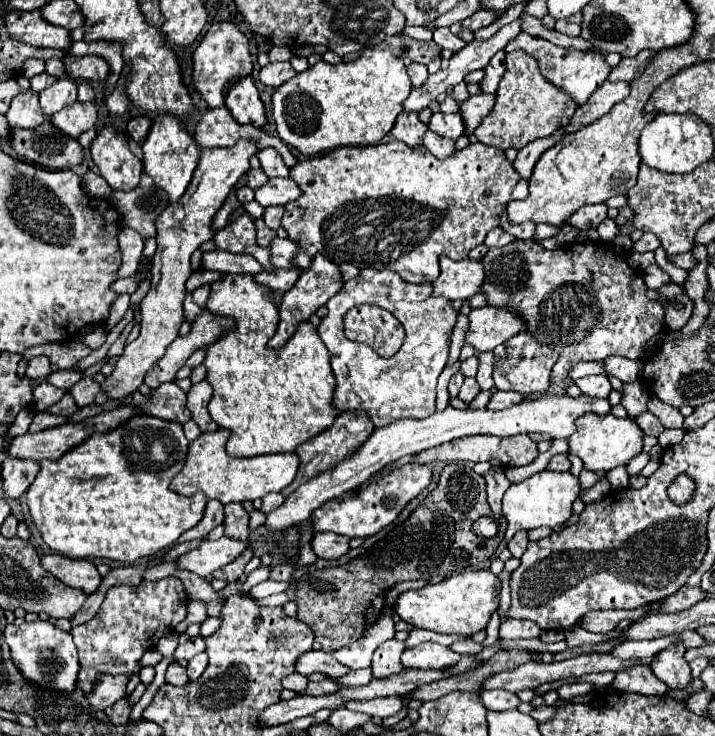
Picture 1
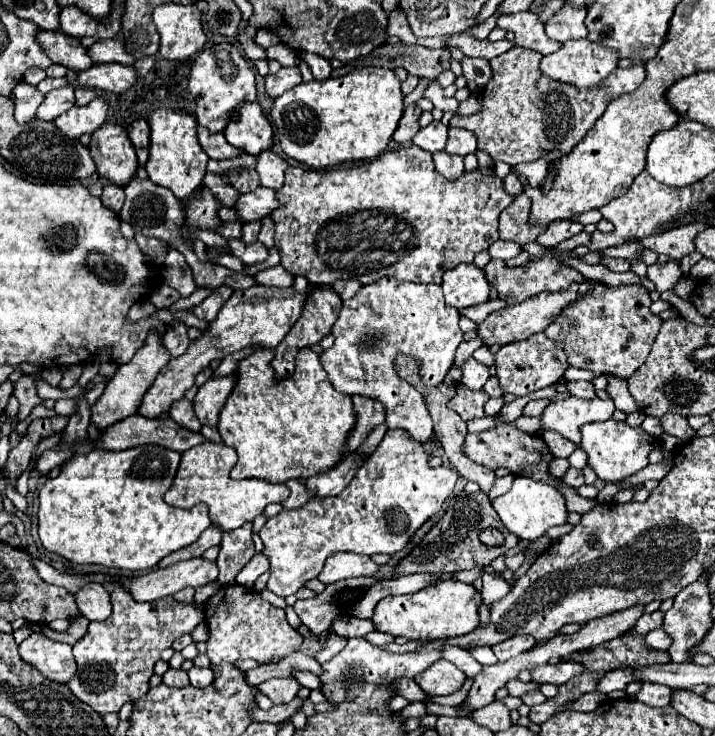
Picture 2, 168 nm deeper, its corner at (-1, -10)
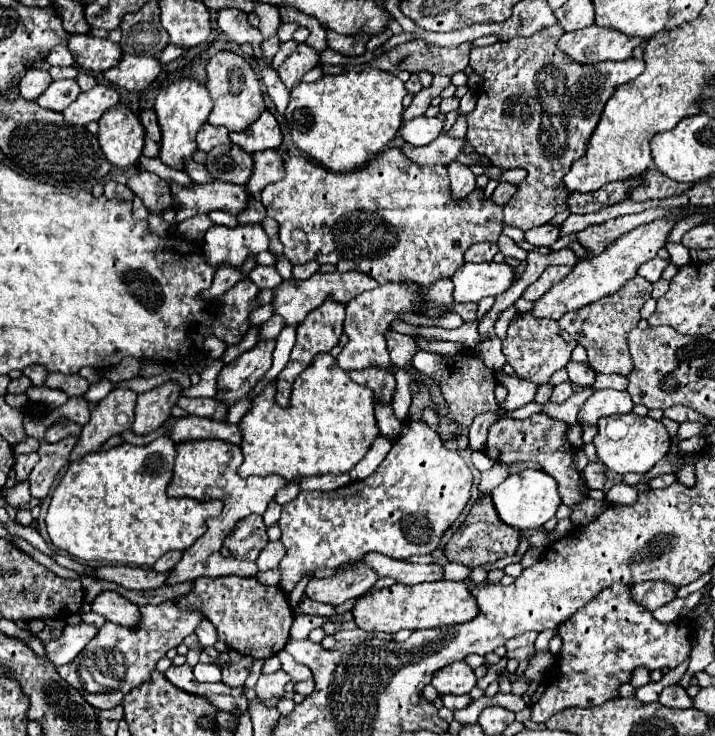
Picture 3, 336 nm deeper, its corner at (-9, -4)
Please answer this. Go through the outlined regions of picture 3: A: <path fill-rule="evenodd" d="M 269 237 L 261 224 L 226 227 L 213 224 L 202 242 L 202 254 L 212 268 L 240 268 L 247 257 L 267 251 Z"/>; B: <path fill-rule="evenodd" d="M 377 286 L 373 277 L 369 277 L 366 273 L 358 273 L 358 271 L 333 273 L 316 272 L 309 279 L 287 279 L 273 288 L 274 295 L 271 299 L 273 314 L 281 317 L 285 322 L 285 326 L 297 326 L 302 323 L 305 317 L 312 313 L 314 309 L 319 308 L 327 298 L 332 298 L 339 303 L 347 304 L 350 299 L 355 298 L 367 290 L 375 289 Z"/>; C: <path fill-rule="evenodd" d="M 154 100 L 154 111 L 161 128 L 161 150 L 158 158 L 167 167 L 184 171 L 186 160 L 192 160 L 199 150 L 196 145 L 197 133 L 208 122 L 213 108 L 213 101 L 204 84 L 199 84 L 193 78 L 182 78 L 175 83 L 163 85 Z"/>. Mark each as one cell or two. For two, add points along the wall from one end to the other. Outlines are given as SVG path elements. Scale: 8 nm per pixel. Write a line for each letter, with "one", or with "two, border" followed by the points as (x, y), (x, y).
A: one
B: one
C: one

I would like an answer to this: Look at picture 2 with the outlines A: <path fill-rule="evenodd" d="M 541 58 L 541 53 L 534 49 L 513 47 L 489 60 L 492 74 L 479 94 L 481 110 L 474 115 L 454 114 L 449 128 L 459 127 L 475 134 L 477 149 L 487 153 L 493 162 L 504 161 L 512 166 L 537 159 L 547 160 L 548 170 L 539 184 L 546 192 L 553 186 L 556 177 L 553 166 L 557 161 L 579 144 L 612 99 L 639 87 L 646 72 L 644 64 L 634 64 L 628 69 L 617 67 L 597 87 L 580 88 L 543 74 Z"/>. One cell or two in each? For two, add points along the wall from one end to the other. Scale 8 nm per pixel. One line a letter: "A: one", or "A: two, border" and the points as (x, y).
A: one

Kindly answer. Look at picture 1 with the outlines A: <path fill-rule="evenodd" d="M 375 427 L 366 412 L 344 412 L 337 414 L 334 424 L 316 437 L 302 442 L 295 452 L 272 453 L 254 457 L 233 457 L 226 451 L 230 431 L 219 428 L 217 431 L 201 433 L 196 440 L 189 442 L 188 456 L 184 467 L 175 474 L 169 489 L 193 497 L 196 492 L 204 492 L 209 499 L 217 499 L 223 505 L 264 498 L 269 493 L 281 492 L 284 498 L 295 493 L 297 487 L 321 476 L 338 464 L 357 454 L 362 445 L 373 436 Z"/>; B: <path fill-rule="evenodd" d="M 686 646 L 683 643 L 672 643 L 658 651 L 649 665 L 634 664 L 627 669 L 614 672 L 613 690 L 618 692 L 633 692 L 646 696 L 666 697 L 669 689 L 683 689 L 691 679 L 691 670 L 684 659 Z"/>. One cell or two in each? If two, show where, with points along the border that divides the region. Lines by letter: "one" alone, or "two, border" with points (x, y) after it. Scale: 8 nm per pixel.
A: two, border (296, 452), (300, 463), (295, 476), (290, 484), (280, 491)
B: two, border (649, 666), (651, 671), (669, 688)

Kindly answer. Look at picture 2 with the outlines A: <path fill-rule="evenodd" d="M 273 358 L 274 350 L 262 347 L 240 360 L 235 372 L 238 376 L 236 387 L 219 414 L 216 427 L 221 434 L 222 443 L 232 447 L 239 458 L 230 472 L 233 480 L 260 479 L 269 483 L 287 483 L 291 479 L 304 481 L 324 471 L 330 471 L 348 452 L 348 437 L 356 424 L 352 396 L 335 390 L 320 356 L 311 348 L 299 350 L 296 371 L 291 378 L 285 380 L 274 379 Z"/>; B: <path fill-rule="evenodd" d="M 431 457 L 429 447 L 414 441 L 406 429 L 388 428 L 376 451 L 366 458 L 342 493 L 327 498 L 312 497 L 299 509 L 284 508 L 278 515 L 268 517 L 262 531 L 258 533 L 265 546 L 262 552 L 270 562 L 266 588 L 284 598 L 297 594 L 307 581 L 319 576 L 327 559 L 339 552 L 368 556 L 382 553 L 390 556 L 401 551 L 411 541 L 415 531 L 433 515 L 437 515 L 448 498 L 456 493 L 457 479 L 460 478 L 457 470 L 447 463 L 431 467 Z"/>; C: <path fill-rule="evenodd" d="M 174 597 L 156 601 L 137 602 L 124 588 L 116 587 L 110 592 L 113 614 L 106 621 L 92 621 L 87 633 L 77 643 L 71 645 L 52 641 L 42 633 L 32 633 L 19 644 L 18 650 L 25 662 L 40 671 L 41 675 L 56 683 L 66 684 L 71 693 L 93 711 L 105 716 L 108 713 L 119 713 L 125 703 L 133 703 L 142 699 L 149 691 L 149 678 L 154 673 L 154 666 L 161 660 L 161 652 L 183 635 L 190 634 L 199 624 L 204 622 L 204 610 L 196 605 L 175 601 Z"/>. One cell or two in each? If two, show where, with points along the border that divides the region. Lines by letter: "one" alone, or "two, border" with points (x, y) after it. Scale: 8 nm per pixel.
A: one
B: one
C: two, border (73, 645), (71, 652), (76, 669), (66, 683)

